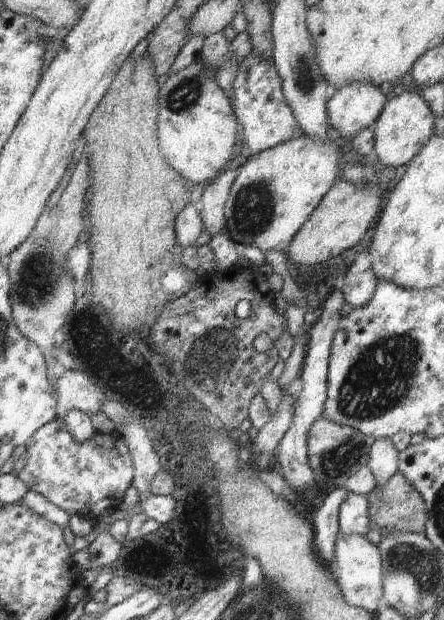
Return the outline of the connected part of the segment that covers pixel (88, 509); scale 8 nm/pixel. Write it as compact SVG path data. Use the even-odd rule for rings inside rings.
M56 419L44 426L31 436L25 448L25 466L17 472L17 478L29 488L43 495L49 502L64 510L68 515L81 514L92 522L95 540L87 547L84 559L97 566L111 566L119 558L122 543L117 542L109 534L109 526L99 520L99 516L107 508L118 509L121 507L124 495L128 488L132 486L134 478L134 465L132 456L117 431L103 433L94 431L89 440L85 442L75 442L75 438L66 430L66 424L63 419Z

